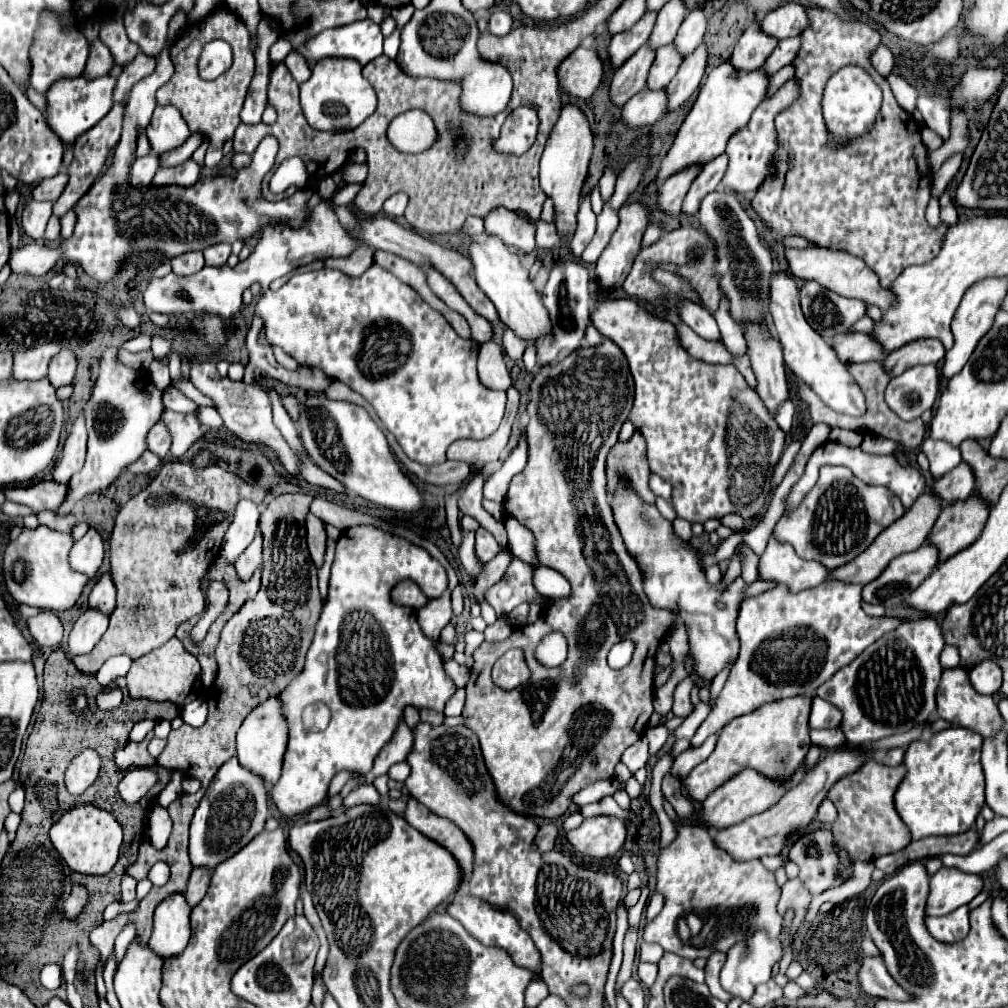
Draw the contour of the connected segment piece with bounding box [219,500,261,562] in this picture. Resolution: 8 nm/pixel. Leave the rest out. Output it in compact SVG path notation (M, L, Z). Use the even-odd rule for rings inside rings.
M239 500L233 522L223 538L221 556L225 556L229 562L235 562L235 558L251 544L255 532L259 530L259 514L261 506L253 504L251 500Z

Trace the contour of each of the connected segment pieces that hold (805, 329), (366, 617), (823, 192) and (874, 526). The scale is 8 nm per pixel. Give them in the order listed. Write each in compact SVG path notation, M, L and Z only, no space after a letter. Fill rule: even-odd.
M779 270L773 276L771 290L769 290L769 312L775 324L779 342L783 346L785 364L791 368L791 372L799 380L807 382L811 390L835 412L849 414L849 416L861 416L865 412L865 396L861 388L855 384L855 380L851 378L851 374L847 372L845 364L839 362L831 344L807 324L801 312L801 306L799 306L799 288L797 288L795 276L789 276L783 270Z
M359 524L347 528L337 542L335 560L331 566L329 596L317 622L315 638L307 652L303 672L279 694L281 698L273 696L273 700L265 700L257 708L253 708L253 712L249 712L249 716L241 724L237 734L239 762L251 772L259 774L265 782L279 780L271 788L271 796L283 816L303 814L313 806L325 802L329 784L337 772L351 770L367 774L373 768L373 762L383 750L383 746L391 742L399 722L403 720L403 710L407 706L413 706L417 710L427 708L443 712L447 700L455 694L457 686L453 684L453 680L449 680L443 660L435 648L435 642L421 632L413 608L401 608L393 604L389 598L391 588L405 578L415 580L428 598L439 597L448 586L445 568L425 548L415 546L407 538L389 534L373 524ZM315 702L323 702L329 706L331 722L325 730L313 732L303 726L301 714L307 704Z
M807 8L807 14L811 26L801 34L801 50L793 60L797 68L795 76L801 80L801 94L793 106L775 116L775 128L779 134L779 176L767 180L757 190L757 196L753 198L751 206L759 214L759 218L775 232L775 240L781 240L789 234L799 234L819 246L831 246L831 250L843 250L853 256L859 256L879 276L881 286L891 288L893 280L901 274L901 270L905 270L911 264L929 262L941 250L941 240L945 238L945 232L949 228L947 224L939 224L933 228L925 220L925 208L931 196L933 182L933 174L927 164L927 148L921 140L917 120L897 104L887 80L869 64L869 54L877 48L881 40L879 32L869 28L867 24L843 24L833 12L821 8ZM849 64L857 64L869 70L877 86L883 90L885 104L869 136L851 142L847 148L829 150L825 136L827 128L821 114L823 90L829 76L833 76L833 72L837 72L841 66Z
M823 466L817 484L803 498L799 508L789 512L775 526L775 540L789 542L803 560L817 560L827 568L839 568L857 558L897 518L905 514L903 504L883 486L869 486L857 480L845 466Z

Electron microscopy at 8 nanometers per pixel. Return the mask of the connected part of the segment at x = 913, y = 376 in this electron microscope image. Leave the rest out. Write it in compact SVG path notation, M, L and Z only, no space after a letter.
M915 366L893 378L885 390L887 406L903 420L915 420L937 400L941 372L937 366Z

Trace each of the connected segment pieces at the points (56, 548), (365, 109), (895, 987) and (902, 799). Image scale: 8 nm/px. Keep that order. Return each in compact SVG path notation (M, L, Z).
M21 526L21 534L13 540L3 554L3 578L9 594L21 602L41 610L69 610L81 596L85 582L89 580L85 574L79 574L69 568L67 554L73 546L73 538L67 532L53 530L49 526L27 528Z
M321 58L313 64L313 74L301 86L301 108L315 130L351 130L359 126L377 108L375 90L361 74L361 64L357 60L337 60Z
M865 956L857 970L857 986L863 994L873 998L907 1000L907 992L889 976L883 956Z
M963 726L947 728L907 746L903 758L907 774L895 792L895 810L913 840L961 834L973 826L985 804L985 780L979 754L981 736Z

